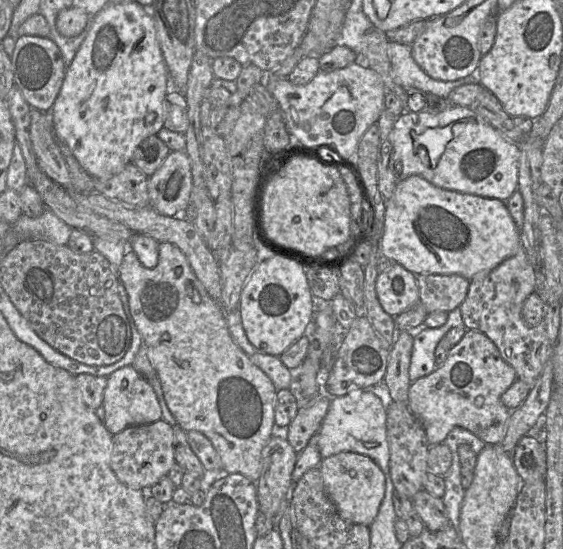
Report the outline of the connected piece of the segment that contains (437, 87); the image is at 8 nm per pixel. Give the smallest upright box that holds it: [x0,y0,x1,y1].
[389,40,478,98]

